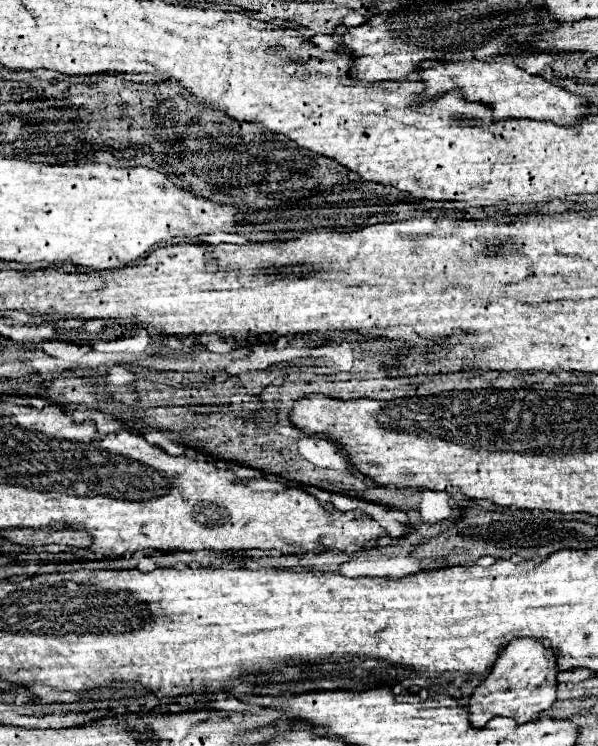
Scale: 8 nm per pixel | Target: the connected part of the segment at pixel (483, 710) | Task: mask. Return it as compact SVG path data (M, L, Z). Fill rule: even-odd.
M517 638L499 654L491 676L478 686L468 704L469 722L481 728L493 716L507 716L517 722L529 722L539 712L549 710L555 702L557 690L557 656L547 640Z

